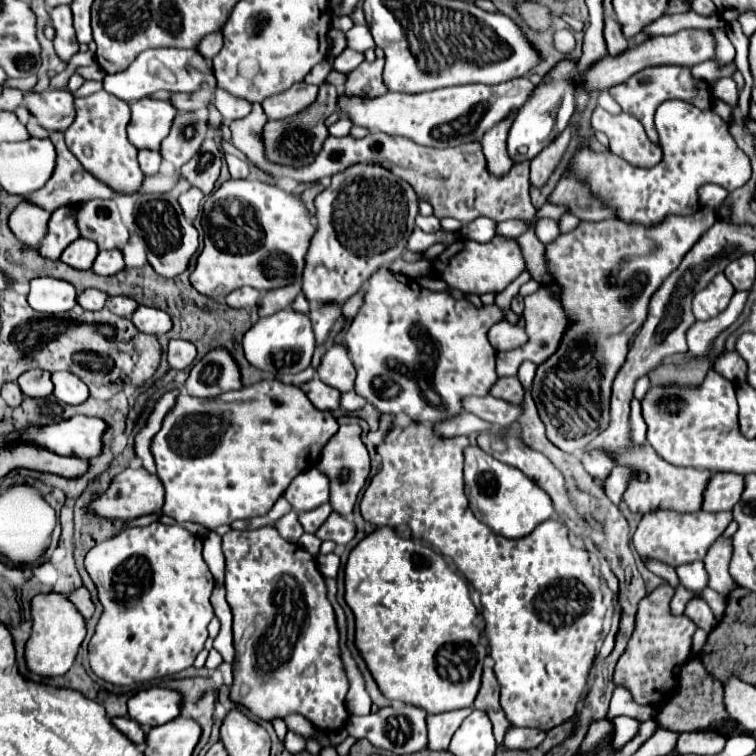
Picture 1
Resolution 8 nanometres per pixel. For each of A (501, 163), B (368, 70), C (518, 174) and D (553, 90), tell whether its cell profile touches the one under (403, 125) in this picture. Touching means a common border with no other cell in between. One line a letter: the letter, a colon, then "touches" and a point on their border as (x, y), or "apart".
A: touches (498, 121)
B: touches (363, 97)
C: touches (420, 142)
D: touches (526, 98)

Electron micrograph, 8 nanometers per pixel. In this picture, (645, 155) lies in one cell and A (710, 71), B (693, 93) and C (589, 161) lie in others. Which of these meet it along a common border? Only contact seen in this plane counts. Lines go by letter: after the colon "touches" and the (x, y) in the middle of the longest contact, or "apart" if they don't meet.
A: apart
B: touches (642, 127)
C: touches (635, 165)

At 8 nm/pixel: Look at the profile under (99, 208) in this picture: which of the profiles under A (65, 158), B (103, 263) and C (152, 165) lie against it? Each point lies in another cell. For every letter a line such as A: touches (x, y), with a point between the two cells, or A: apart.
A: touches (95, 199)
B: touches (111, 248)
C: apart

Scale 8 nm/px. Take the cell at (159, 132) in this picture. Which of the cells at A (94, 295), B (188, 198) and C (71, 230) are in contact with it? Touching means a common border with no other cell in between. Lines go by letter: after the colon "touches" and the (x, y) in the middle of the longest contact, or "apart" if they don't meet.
A: apart
B: apart
C: apart

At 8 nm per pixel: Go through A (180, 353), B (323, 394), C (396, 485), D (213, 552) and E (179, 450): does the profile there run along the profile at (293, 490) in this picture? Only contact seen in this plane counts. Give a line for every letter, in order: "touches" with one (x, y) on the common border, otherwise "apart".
A: apart
B: apart
C: apart
D: apart
E: touches (296, 476)

